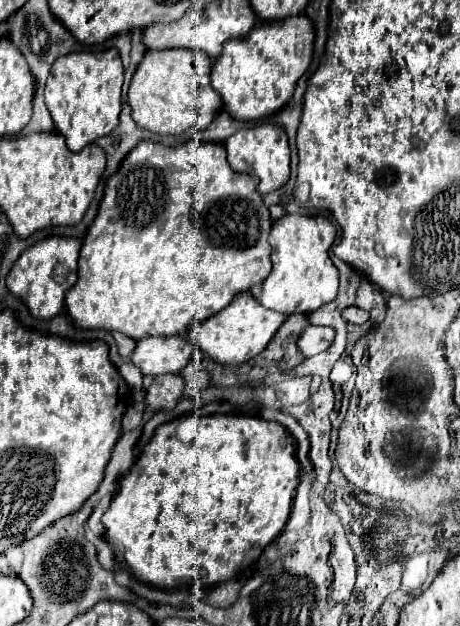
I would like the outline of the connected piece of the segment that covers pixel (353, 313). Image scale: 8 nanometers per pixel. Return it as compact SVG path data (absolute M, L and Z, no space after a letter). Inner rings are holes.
M351 305L349 309L345 309L343 319L349 321L349 323L355 323L355 325L361 325L361 323L369 321L369 313L363 311L363 309L359 309L359 307L355 307L355 305Z

